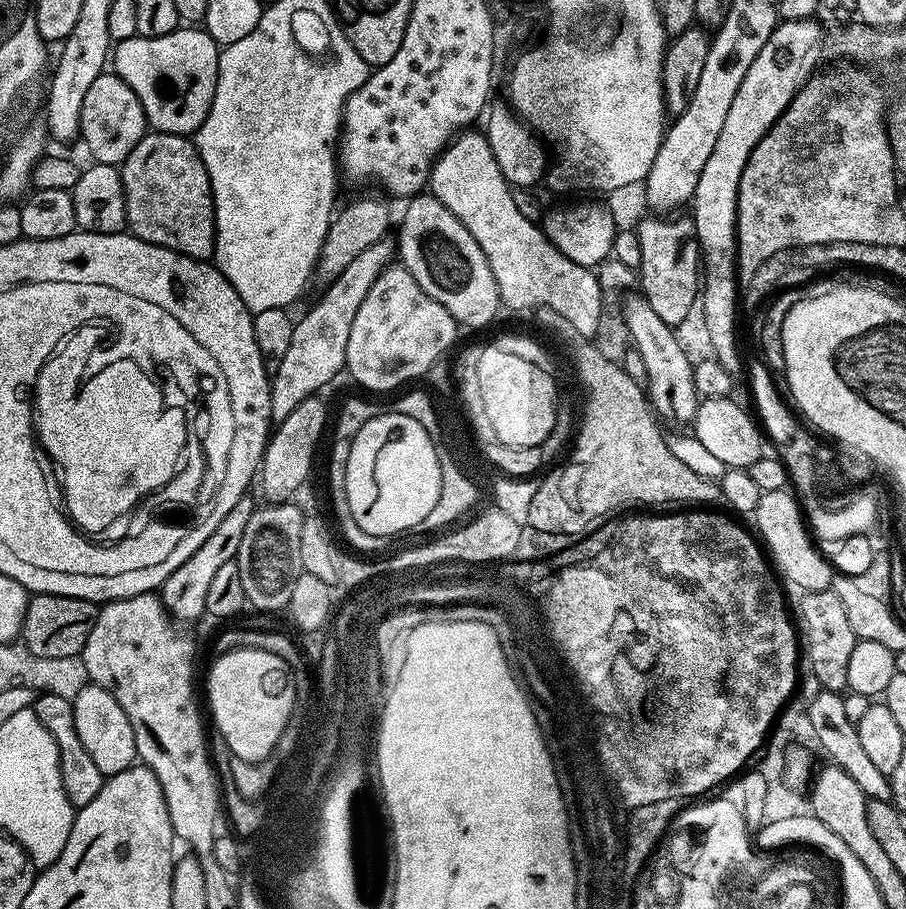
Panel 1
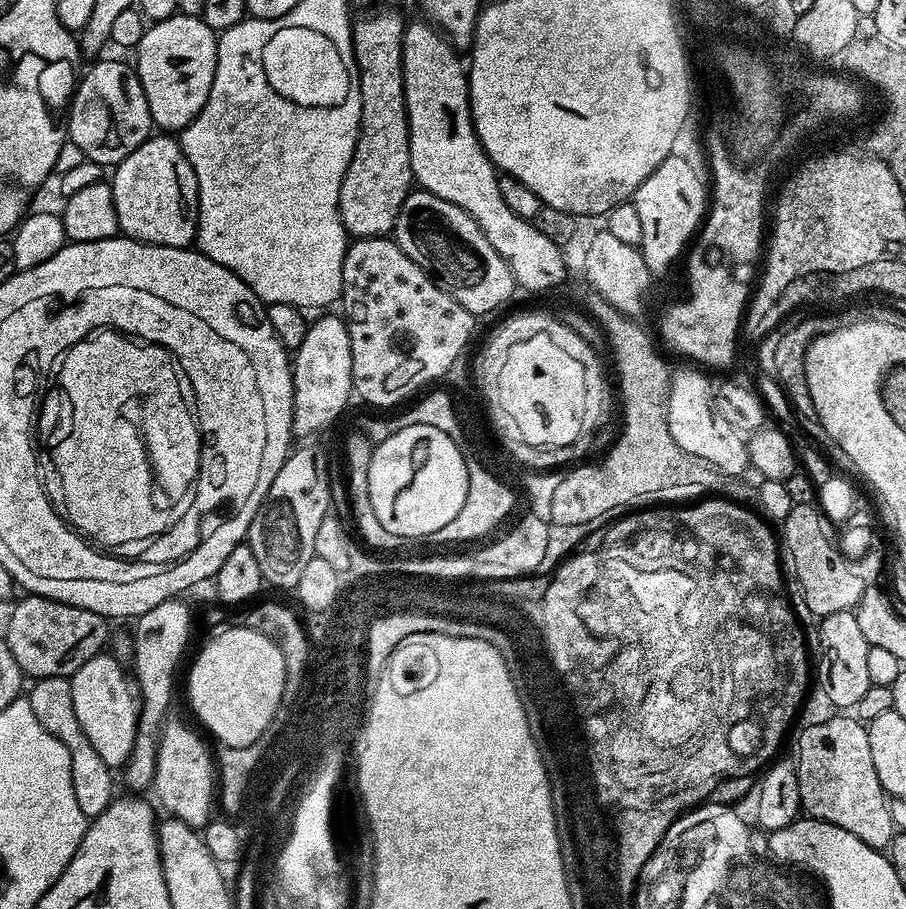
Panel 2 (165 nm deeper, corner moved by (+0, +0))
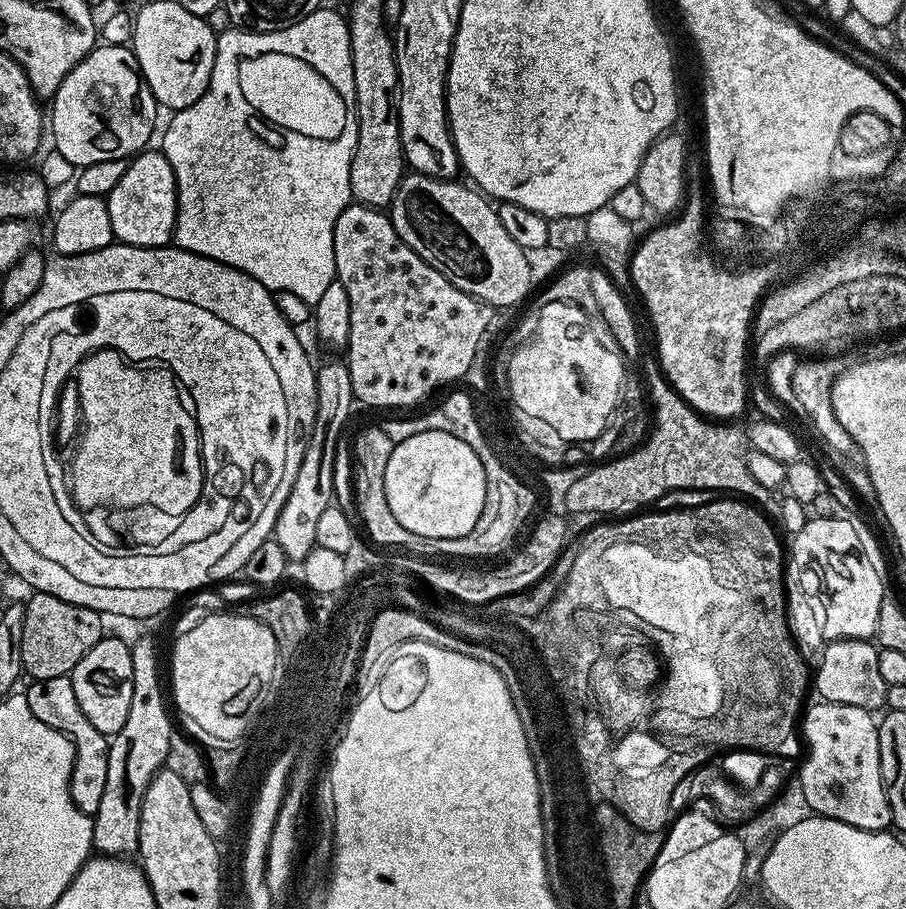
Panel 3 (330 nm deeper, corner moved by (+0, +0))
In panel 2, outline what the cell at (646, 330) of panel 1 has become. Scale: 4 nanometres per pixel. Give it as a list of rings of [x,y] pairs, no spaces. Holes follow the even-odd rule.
[[[684,364],[673,369],[669,377],[667,410],[667,428],[676,445],[681,446],[691,456],[712,464],[720,472],[731,476],[745,475],[749,469],[749,454],[745,437],[726,419],[720,416],[715,406],[713,383],[697,367]]]

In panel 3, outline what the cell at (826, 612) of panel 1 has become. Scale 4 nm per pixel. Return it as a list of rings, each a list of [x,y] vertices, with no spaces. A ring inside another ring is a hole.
[[[830,640],[823,645],[820,665],[814,668],[814,692],[821,701],[829,700],[842,706],[858,706],[869,710],[884,708],[888,683],[878,670],[880,648],[872,640]]]

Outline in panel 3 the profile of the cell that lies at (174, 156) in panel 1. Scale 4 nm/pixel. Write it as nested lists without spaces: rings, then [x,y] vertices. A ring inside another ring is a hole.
[[[144,150],[128,160],[128,168],[118,178],[118,186],[106,197],[110,210],[112,235],[119,243],[139,248],[163,248],[173,239],[176,230],[176,179],[163,151]]]

